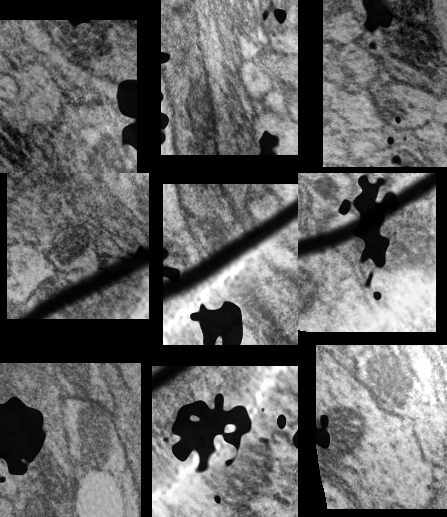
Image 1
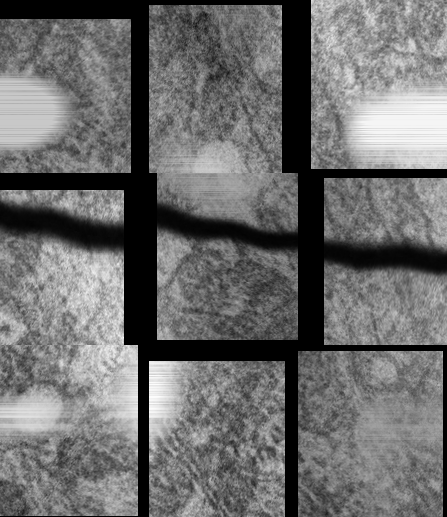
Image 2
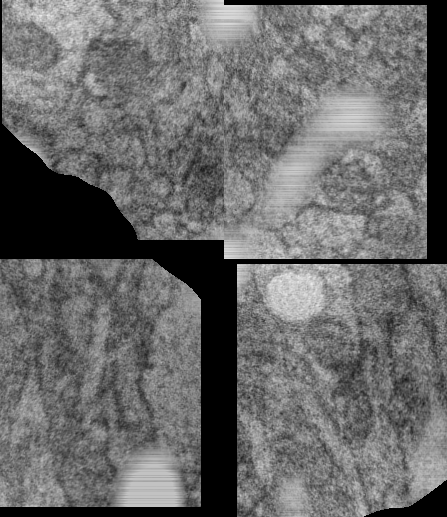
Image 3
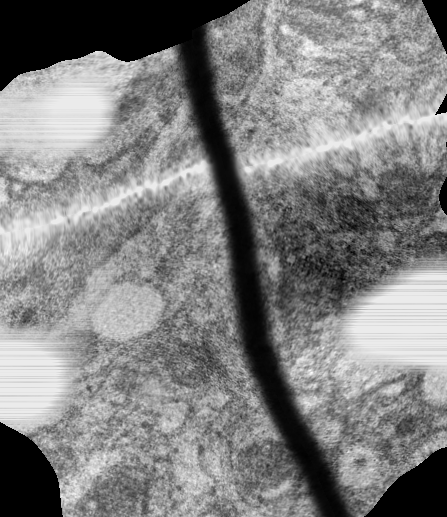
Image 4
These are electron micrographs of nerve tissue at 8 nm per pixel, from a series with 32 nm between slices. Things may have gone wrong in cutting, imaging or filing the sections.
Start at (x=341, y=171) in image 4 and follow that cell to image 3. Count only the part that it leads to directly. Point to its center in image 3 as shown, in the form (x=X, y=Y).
(x=342, y=39)

